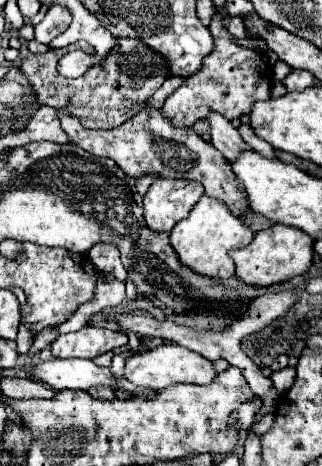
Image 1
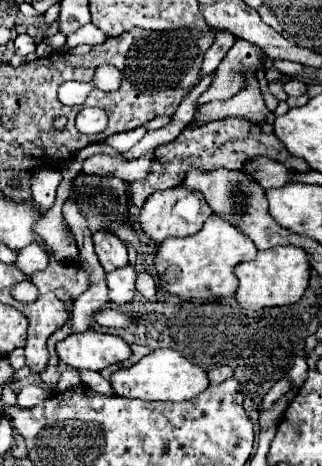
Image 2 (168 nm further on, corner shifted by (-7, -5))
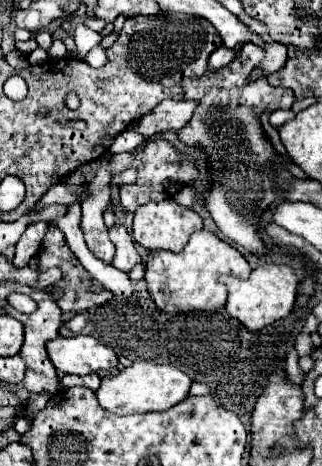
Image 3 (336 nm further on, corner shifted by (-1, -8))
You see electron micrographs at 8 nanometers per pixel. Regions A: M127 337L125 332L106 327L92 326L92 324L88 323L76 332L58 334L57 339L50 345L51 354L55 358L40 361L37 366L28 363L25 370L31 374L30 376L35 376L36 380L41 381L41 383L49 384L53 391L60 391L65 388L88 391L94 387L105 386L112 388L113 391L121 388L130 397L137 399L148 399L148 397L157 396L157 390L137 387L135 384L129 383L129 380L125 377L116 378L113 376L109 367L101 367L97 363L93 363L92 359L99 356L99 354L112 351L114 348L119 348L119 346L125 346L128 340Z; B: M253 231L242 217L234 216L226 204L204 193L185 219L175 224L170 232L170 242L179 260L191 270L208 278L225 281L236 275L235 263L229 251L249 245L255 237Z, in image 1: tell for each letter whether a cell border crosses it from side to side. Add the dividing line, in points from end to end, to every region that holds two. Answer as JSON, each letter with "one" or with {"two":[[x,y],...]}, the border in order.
{"A":{"two":[[55,358],[79,357],[91,359]]},"B":"one"}

